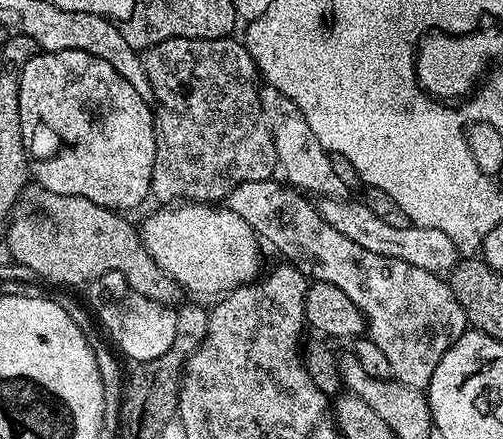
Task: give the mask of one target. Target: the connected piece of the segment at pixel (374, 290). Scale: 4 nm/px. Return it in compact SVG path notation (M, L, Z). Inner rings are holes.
M275 177L265 181L245 181L241 185L237 185L237 189L233 189L227 194L225 206L233 213L237 213L237 217L242 217L255 230L256 235L264 244L272 243L283 254L282 258L299 270L302 275L307 276L308 280L337 285L337 289L341 289L341 293L345 293L345 297L349 297L349 301L353 301L353 305L357 305L357 309L363 314L365 320L366 334L377 345L377 349L381 349L381 353L385 353L385 358L389 361L391 374L398 383L404 383L413 389L423 391L433 377L433 369L437 369L437 361L441 361L441 357L445 357L448 349L469 330L467 314L461 309L461 303L457 301L450 282L442 274L417 269L417 265L405 265L405 261L397 261L393 257L381 257L381 253L369 253L369 249L361 249L361 245L349 241L349 237L345 237L345 233L337 233L337 229L333 229L333 225L329 225L329 221L325 221L325 217L321 217L318 206L304 192L288 185L286 182Z

